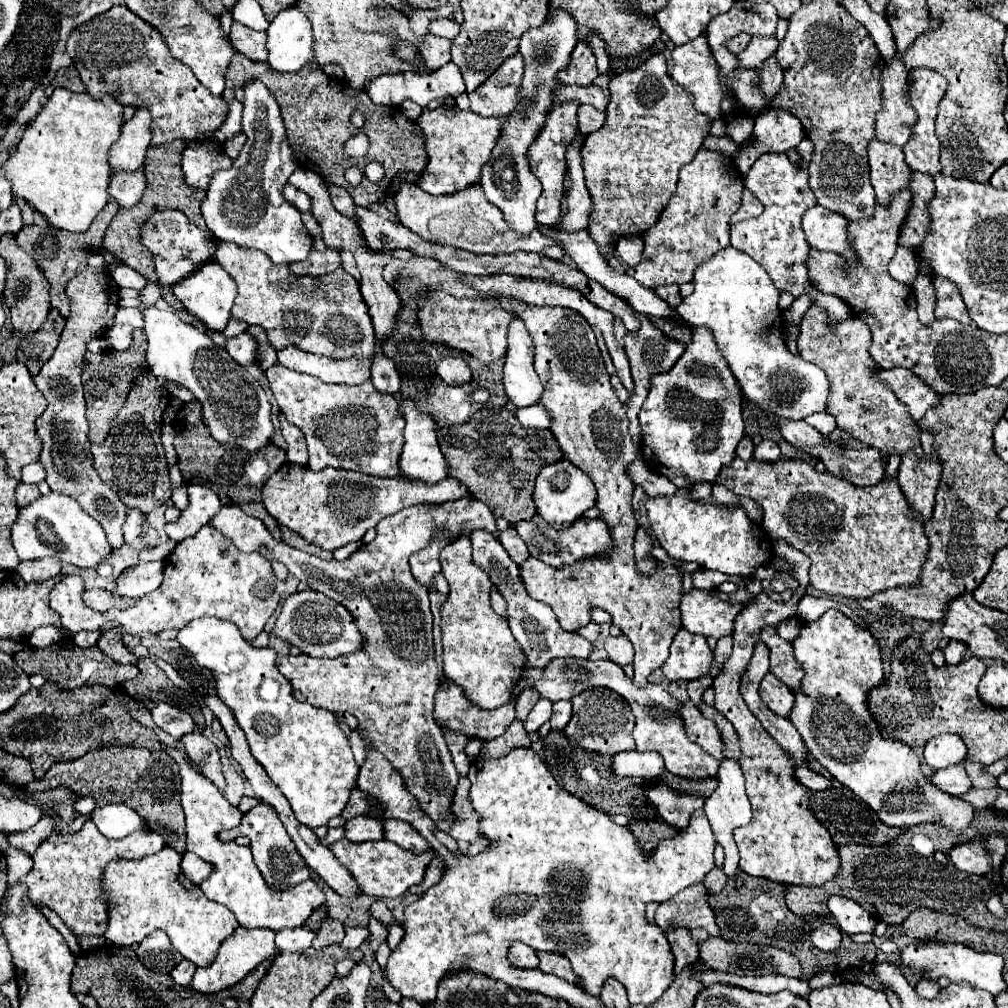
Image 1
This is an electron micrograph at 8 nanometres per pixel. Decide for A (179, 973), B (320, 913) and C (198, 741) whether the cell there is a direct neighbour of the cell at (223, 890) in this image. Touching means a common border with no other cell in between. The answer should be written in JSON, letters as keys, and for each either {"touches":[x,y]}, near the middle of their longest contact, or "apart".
{"A":"apart","B":{"touches":[312,912]},"C":{"touches":[212,783]}}

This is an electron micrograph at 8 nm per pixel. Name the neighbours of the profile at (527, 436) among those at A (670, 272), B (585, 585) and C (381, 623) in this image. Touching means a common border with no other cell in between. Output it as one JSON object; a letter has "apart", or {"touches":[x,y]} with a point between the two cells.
{"A":"apart","B":{"touches":[557,443]},"C":{"touches":[484,504]}}

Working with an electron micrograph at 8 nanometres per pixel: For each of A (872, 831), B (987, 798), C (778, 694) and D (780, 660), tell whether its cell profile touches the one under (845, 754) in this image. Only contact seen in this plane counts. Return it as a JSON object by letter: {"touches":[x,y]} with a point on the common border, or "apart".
{"A":{"touches":[868,806]},"B":{"touches":[966,802]},"C":{"touches":[792,705]},"D":{"touches":[799,665]}}

